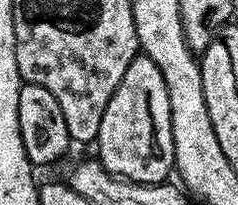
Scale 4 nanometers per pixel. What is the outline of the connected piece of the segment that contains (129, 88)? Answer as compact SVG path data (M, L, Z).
M138 53L131 65L127 65L123 81L119 81L111 101L107 101L107 109L103 113L103 121L95 140L96 147L95 155L102 165L113 175L130 179L132 183L164 183L174 174L171 101L167 101L167 85L163 85L163 73L159 73L159 65L155 65L155 61L143 53Z

